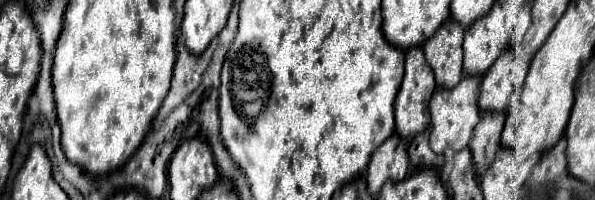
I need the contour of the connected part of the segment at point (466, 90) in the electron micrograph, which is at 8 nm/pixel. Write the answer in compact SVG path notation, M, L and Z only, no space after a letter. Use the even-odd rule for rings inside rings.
M463 75L461 83L455 85L453 89L443 89L437 87L433 97L431 97L431 133L429 133L429 141L431 141L431 149L437 155L445 155L449 151L457 153L461 149L465 149L473 137L473 129L479 121L479 87L481 87L483 77L481 75Z

